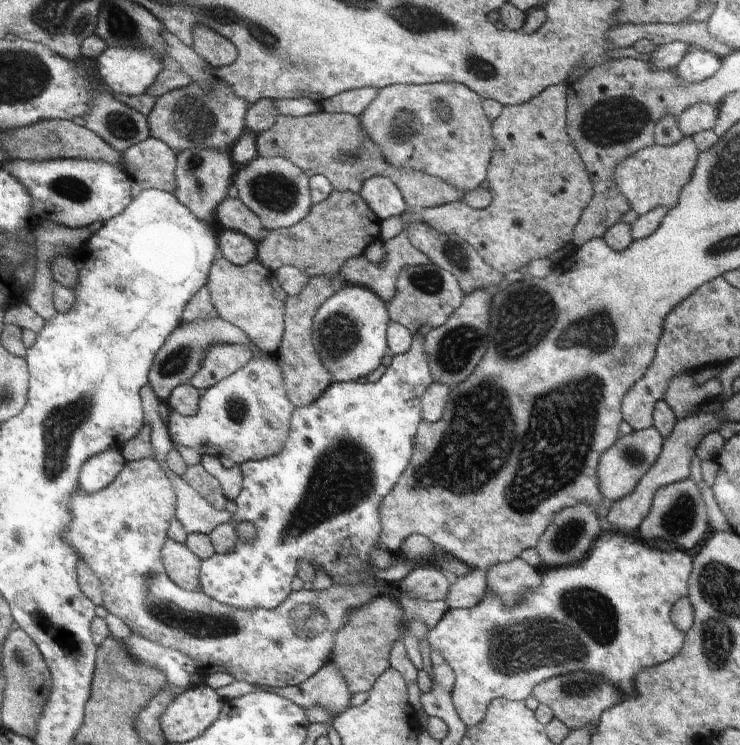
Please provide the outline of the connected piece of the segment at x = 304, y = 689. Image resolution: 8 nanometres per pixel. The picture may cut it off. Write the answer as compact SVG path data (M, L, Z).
M327 662L302 684L283 689L276 687L274 693L302 708L320 704L328 710L339 711L339 714L347 709L349 700L352 698L343 676L332 662Z

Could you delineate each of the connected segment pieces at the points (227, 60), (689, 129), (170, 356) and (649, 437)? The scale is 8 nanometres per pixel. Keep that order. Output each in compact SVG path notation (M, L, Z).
M197 25L193 32L194 52L201 56L210 66L217 69L232 64L237 57L237 48L226 38L209 28Z
M698 103L684 109L677 117L679 129L684 137L691 137L700 131L712 131L718 118L718 106Z
M220 316L199 320L195 323L181 322L156 353L152 368L147 376L147 384L160 402L167 402L172 389L176 388L176 385L189 382L190 377L199 371L207 348L214 343L246 344L255 354L259 351L257 346L245 335L245 332L242 332L237 326L222 320Z
M653 426L642 432L633 430L627 435L621 434L610 448L599 456L597 484L607 504L628 496L638 486L641 478L656 462L662 450L663 441L662 436Z

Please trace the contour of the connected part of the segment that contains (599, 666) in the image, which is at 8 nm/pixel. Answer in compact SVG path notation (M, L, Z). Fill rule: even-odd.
M604 527L600 536L596 536L588 554L578 562L559 567L540 567L541 583L537 589L526 591L521 598L521 601L510 606L506 604L498 595L495 595L491 588L486 586L480 599L480 602L467 609L448 609L442 620L436 624L434 628L428 631L426 640L431 646L430 650L436 649L443 656L443 659L448 662L450 668L455 674L455 683L451 690L451 701L455 706L457 715L462 719L466 727L477 725L486 714L487 706L491 700L497 698L505 698L511 701L524 701L528 696L533 694L533 688L558 675L565 675L574 671L588 671L593 675L602 675L609 683L612 683L617 689L621 690L622 694L634 692L635 674L640 669L657 665L673 656L676 656L683 647L685 634L682 634L675 624L670 620L670 610L674 606L674 602L678 602L689 593L688 579L693 569L693 558L686 550L679 549L677 546L672 548L672 551L665 552L659 549L649 547L636 534L619 533Z

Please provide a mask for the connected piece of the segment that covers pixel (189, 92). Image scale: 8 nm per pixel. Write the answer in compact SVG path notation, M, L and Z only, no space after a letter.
M217 80L217 83L213 85L212 93L204 89L202 85L191 82L187 87L164 93L155 99L154 106L147 116L147 123L151 136L167 144L176 153L198 147L230 151L243 133L247 108L246 101L238 97L224 81Z

